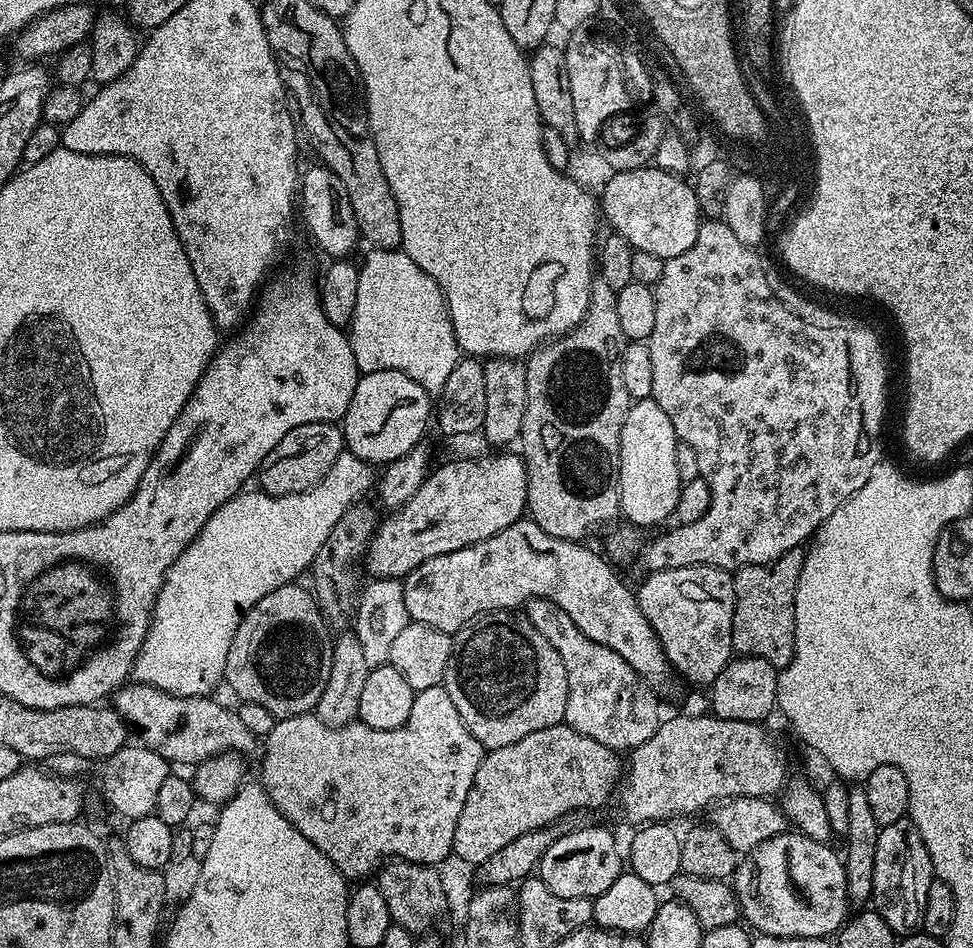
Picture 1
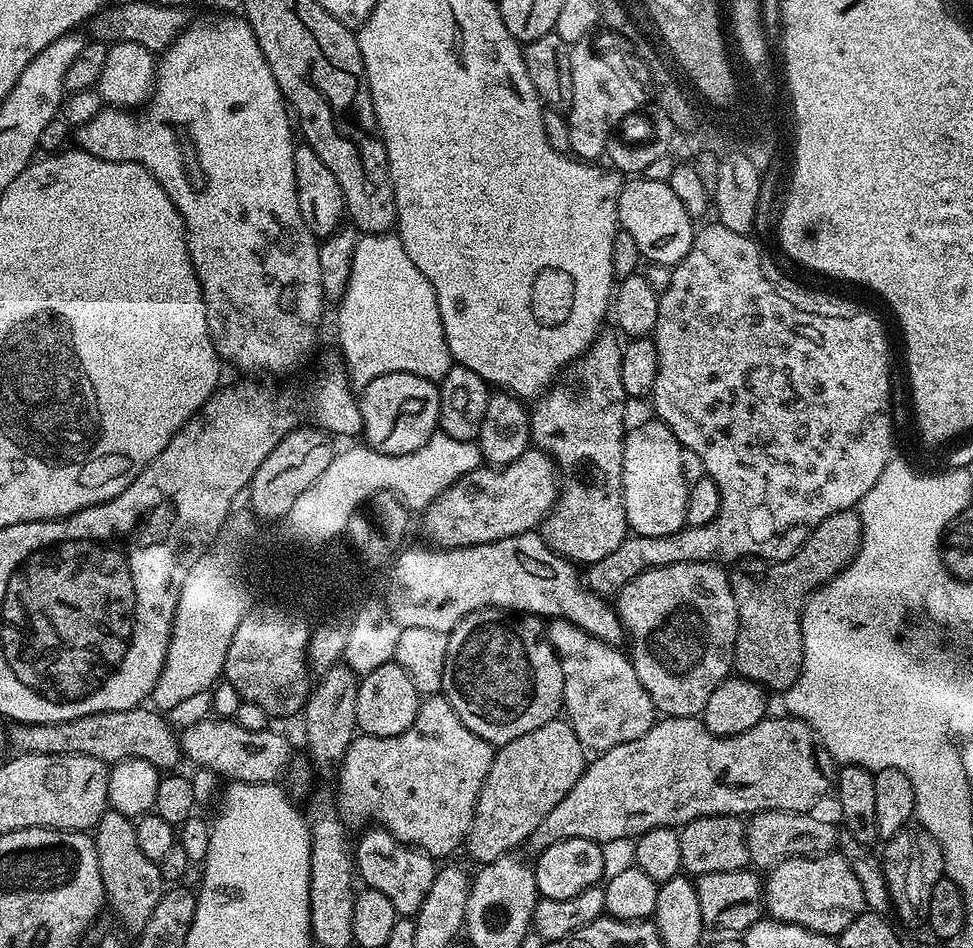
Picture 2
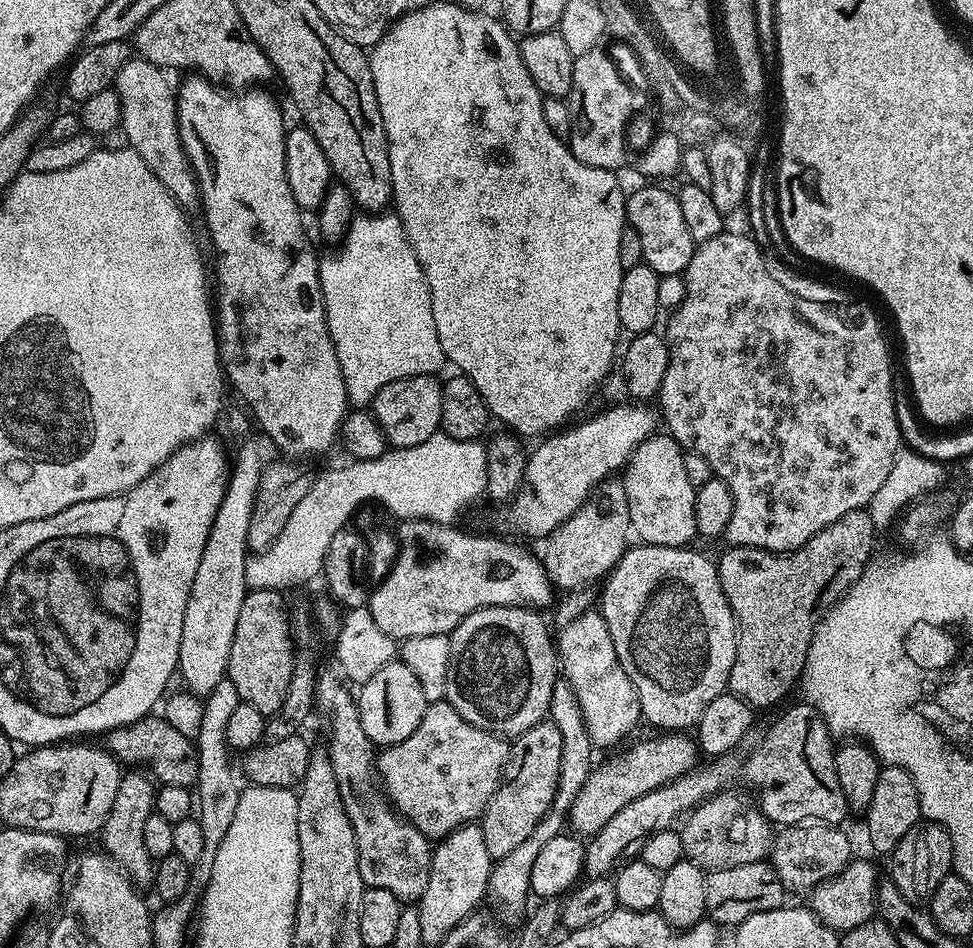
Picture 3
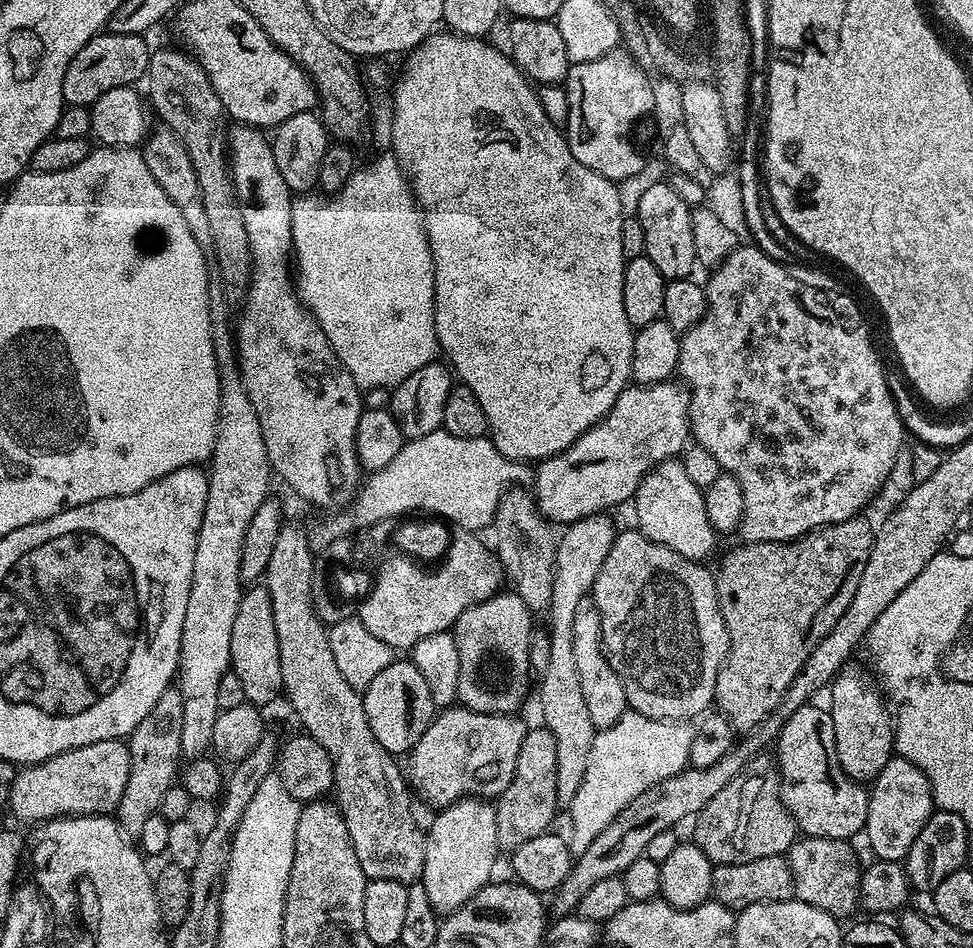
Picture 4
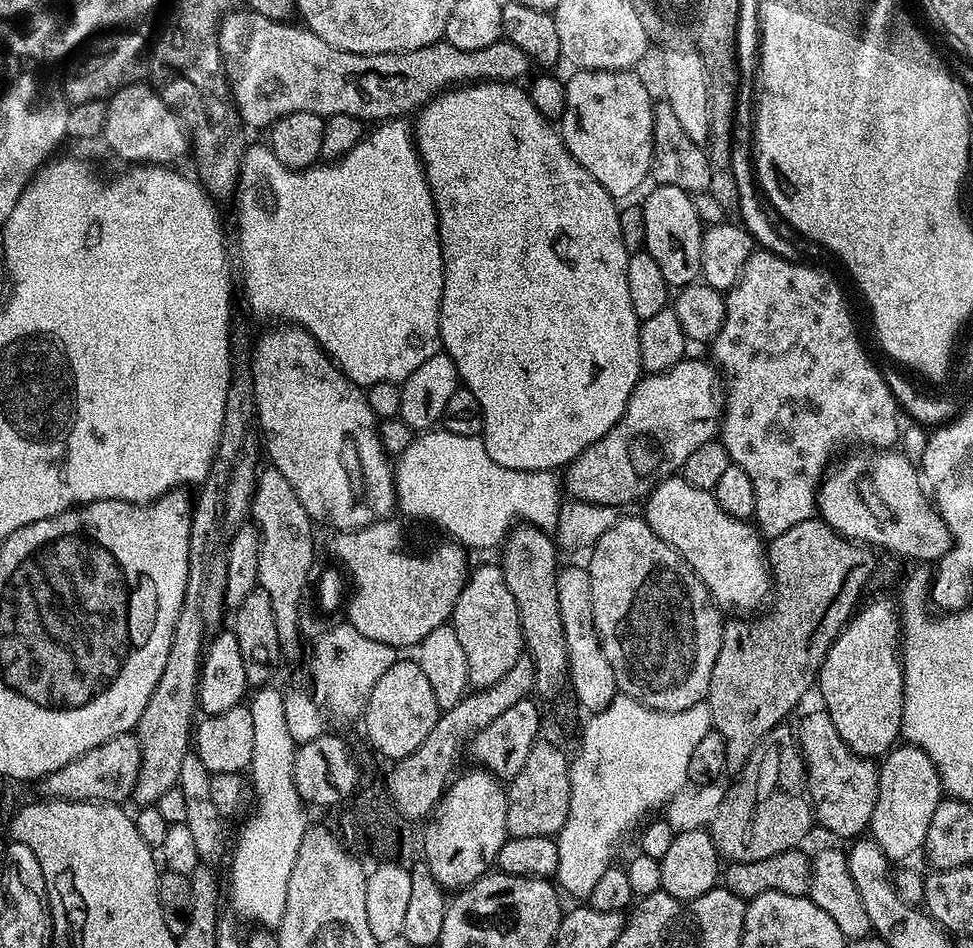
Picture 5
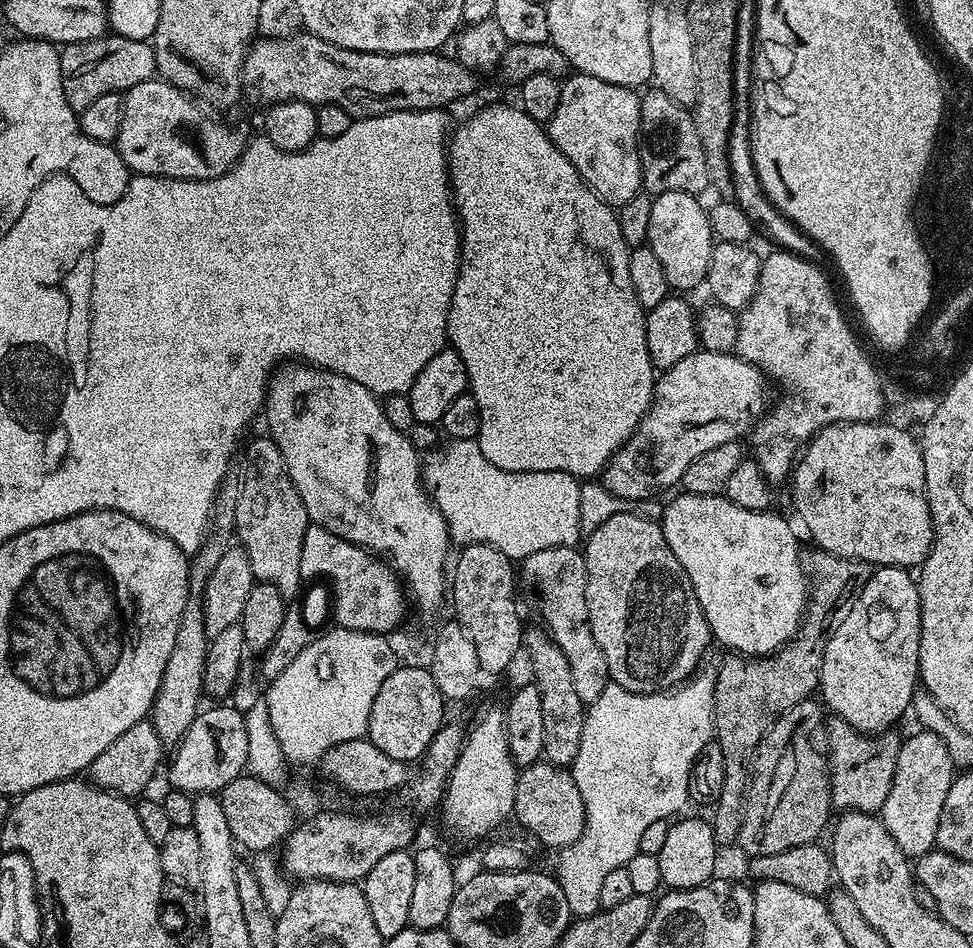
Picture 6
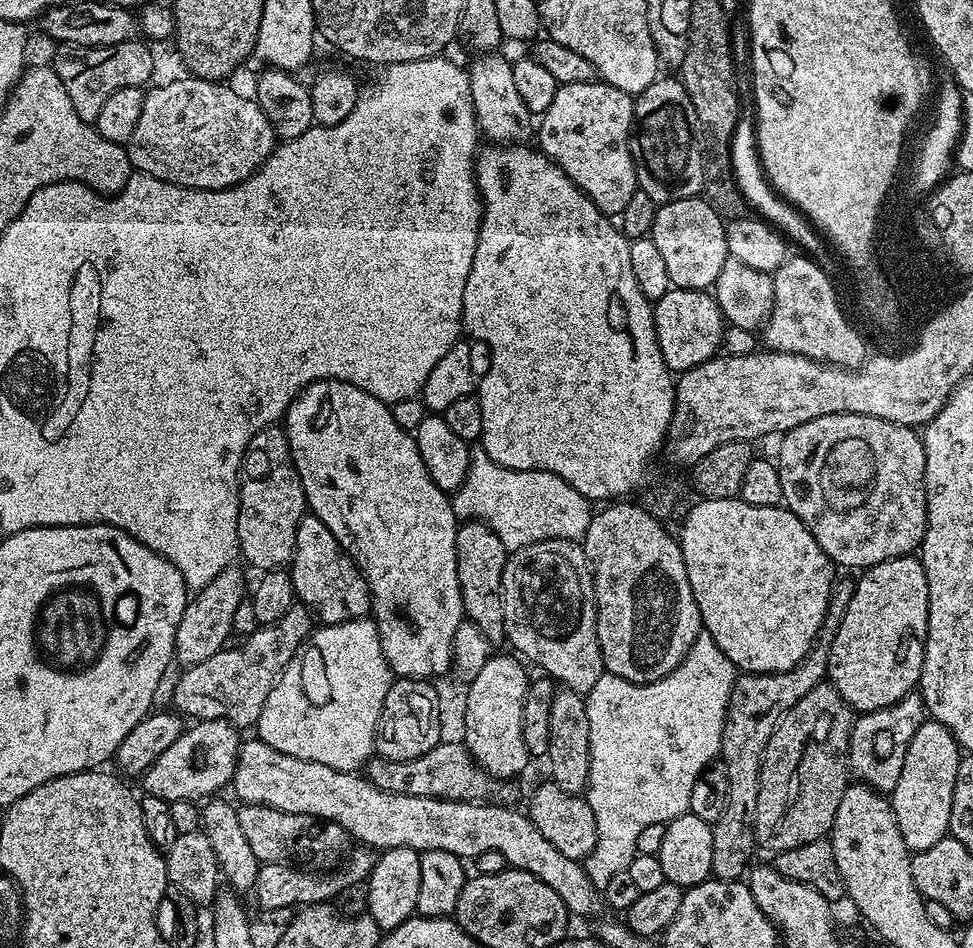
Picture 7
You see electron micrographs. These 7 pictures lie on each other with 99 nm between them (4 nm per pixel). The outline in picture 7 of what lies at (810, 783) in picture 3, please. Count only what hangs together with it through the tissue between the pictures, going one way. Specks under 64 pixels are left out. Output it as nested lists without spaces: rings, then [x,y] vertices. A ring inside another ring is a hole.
[[[919,694],[903,696],[896,704],[883,708],[880,712],[863,713],[853,723],[852,734],[848,738],[846,763],[851,775],[859,783],[867,784],[881,794],[892,793],[894,786],[898,786],[898,777],[901,776],[902,766],[906,762],[910,738],[914,738],[918,726],[925,719],[924,698]]]

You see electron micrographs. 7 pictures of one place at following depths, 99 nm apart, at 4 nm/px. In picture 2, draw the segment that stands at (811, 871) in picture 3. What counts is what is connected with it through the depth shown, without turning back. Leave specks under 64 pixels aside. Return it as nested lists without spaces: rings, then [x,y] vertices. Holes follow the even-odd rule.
[[[757,812],[747,821],[748,858],[757,869],[771,870],[792,856],[823,856],[836,848],[837,825],[807,812]]]

